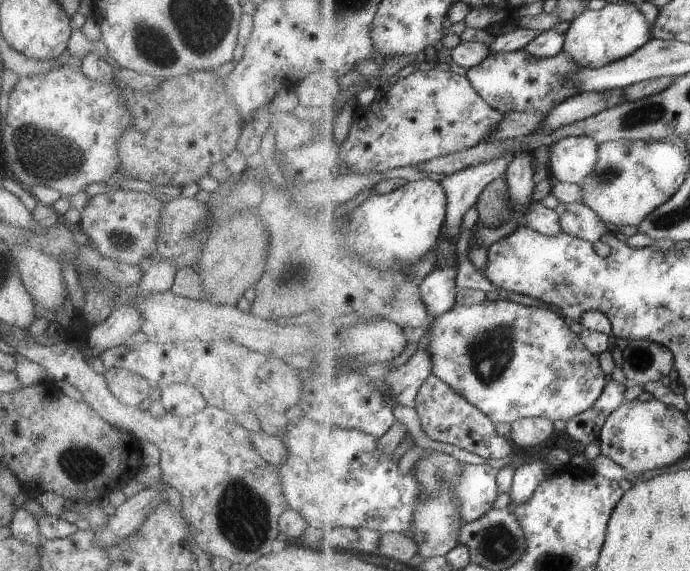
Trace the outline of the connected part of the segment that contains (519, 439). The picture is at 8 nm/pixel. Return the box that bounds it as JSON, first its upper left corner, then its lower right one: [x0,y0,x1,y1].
[512,417,556,450]

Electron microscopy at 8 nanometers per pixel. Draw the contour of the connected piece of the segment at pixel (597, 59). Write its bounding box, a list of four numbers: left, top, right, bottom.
[565,3,654,67]

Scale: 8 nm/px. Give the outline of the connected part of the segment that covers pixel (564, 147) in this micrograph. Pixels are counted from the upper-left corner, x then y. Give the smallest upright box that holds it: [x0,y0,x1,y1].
[549,137,601,182]

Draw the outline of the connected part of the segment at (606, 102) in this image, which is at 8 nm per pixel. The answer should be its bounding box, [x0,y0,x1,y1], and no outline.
[538,89,627,131]

